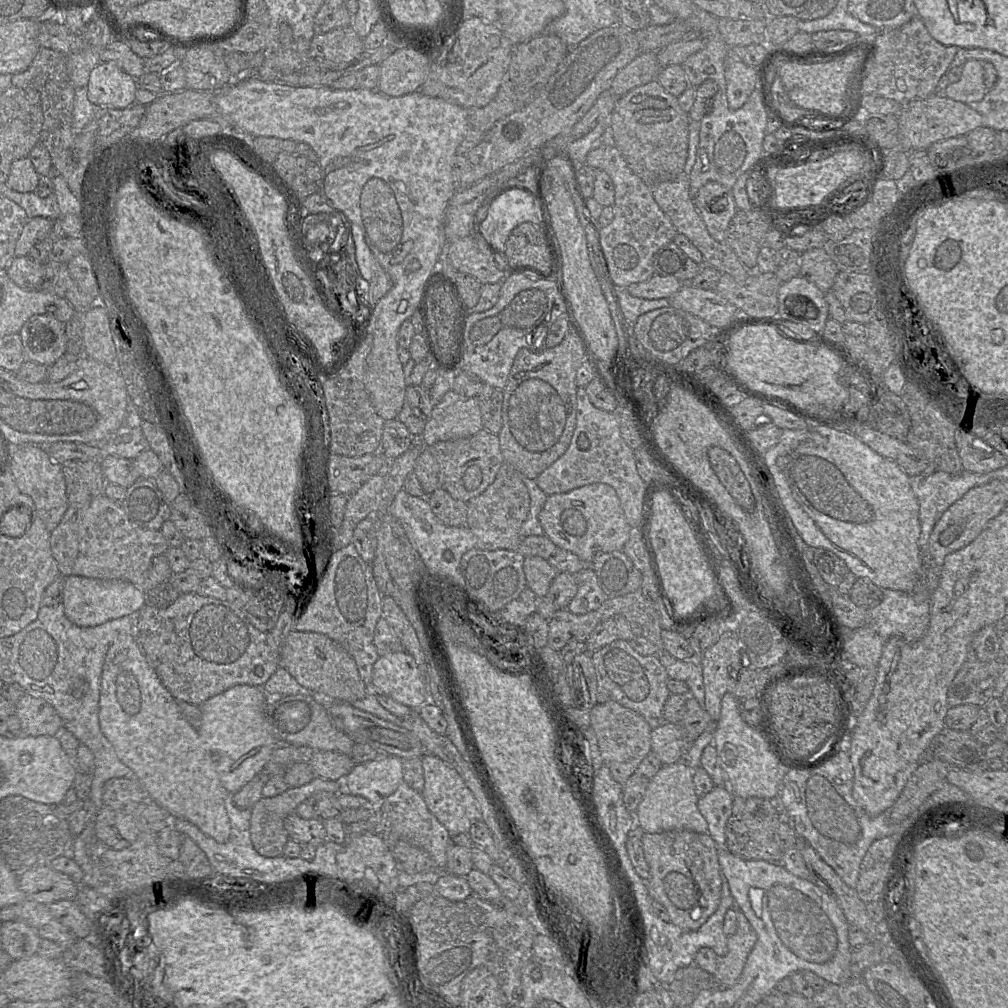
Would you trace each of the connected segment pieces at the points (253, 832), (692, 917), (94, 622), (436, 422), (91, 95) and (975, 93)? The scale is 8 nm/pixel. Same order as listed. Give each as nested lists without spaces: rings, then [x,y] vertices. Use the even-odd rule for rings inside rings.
[[[315,777],[309,783],[289,787],[285,792],[273,797],[262,797],[251,808],[250,838],[254,849],[264,857],[278,857],[283,855],[284,846],[290,839],[284,826],[285,818],[295,812],[297,806],[318,792],[340,793],[343,790],[342,781],[333,781]]]
[[[671,830],[644,832],[642,847],[650,871],[645,880],[649,895],[666,908],[670,922],[682,930],[697,930],[717,910],[721,900],[718,846],[708,833]]]
[[[64,576],[62,604],[67,618],[80,627],[92,627],[137,613],[146,604],[145,593],[126,580]]]
[[[452,389],[434,405],[420,437],[421,445],[472,436],[483,429],[480,408],[475,397],[464,397]]]
[[[101,62],[89,75],[87,98],[98,110],[124,109],[136,103],[137,81],[114,62]]]
[[[968,60],[961,67],[960,80],[950,83],[942,94],[965,104],[976,104],[983,99],[987,92],[982,61]]]

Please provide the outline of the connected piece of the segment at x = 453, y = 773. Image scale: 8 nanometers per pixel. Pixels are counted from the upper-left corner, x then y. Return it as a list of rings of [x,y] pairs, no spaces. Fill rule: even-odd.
[[[436,755],[422,757],[424,788],[421,794],[430,812],[446,827],[451,836],[468,833],[471,825],[482,820],[479,805],[457,770]]]

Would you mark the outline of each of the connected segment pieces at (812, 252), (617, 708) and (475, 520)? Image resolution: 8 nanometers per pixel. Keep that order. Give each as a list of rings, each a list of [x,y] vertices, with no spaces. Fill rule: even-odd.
[[[812,248],[800,255],[799,275],[815,284],[821,291],[830,291],[839,270],[827,252]]]
[[[615,701],[597,703],[592,707],[590,726],[597,737],[603,764],[609,768],[616,782],[624,784],[651,752],[651,727],[640,714]]]
[[[504,462],[491,485],[467,503],[466,526],[476,536],[476,548],[485,551],[499,549],[517,551],[522,541],[520,529],[530,510],[530,496],[526,485],[511,465]]]

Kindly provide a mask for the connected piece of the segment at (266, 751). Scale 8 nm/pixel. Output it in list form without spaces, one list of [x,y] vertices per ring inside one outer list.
[[[239,684],[199,705],[202,716],[197,732],[212,756],[222,787],[230,794],[261,772],[270,758],[275,737],[265,714],[268,698],[262,687]]]

